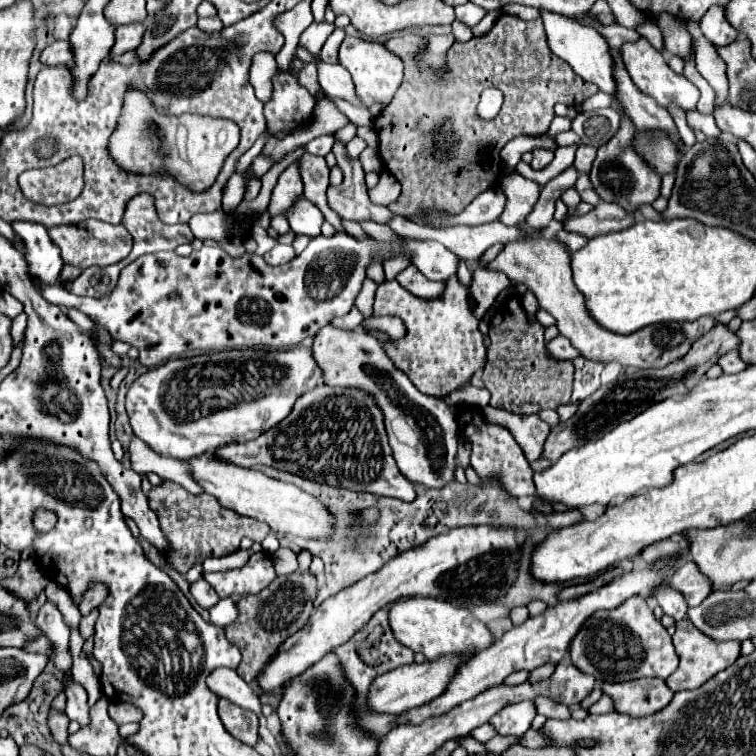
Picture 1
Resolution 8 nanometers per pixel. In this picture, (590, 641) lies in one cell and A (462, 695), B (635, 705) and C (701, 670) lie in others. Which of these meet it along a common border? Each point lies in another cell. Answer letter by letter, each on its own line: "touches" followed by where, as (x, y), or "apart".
A: touches (596, 611)
B: touches (634, 679)
C: touches (677, 655)

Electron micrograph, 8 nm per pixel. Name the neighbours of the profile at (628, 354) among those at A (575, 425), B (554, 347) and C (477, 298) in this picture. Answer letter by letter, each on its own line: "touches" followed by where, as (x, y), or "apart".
A: touches (689, 347)
B: touches (571, 343)
C: touches (502, 272)

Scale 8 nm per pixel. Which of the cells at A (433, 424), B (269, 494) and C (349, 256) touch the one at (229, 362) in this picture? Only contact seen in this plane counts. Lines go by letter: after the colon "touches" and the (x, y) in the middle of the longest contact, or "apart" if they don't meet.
A: touches (318, 364)
B: touches (200, 453)
C: touches (258, 346)

